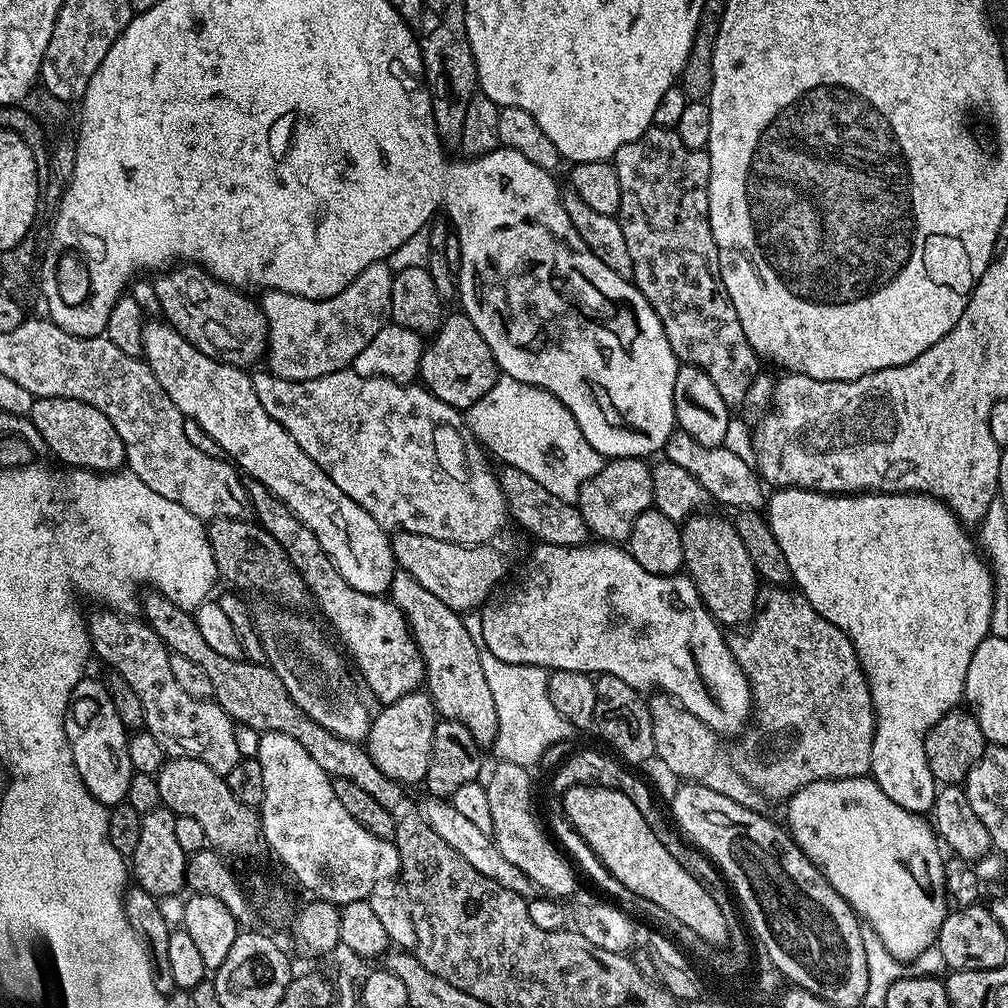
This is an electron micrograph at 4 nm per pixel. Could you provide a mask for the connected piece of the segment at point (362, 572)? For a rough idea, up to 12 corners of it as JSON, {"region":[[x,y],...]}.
{"region":[[168,322],[170,402],[311,530],[354,590],[398,575],[386,529],[266,414],[252,377]]}

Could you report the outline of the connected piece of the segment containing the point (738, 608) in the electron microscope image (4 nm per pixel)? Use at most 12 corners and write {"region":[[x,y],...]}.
{"region":[[735,523],[680,529],[684,568],[717,624],[747,625],[758,577]]}

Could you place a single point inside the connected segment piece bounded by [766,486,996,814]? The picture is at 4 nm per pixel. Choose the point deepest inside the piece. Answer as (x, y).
(897, 572)

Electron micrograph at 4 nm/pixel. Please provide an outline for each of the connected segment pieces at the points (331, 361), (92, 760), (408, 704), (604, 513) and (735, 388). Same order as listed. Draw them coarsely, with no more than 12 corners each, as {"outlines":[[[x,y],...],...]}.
{"outlines":[[[393,271],[336,296],[265,291],[267,371],[345,371],[386,327]],[[99,679],[76,683],[63,716],[89,795],[125,803],[128,736]],[[413,690],[375,713],[366,750],[403,785],[427,777],[436,703]],[[609,459],[584,484],[589,533],[624,542],[653,507],[652,468]],[[619,148],[636,287],[677,361],[742,404],[758,357],[720,277],[710,158]]]}

